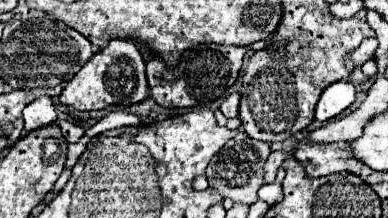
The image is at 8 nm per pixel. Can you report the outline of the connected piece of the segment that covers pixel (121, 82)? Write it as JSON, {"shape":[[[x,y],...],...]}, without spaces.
{"shape":[[[115,38],[103,50],[91,56],[91,60],[65,84],[59,100],[77,110],[101,110],[111,104],[131,106],[149,96],[145,78],[145,60],[139,48],[131,40]]]}

